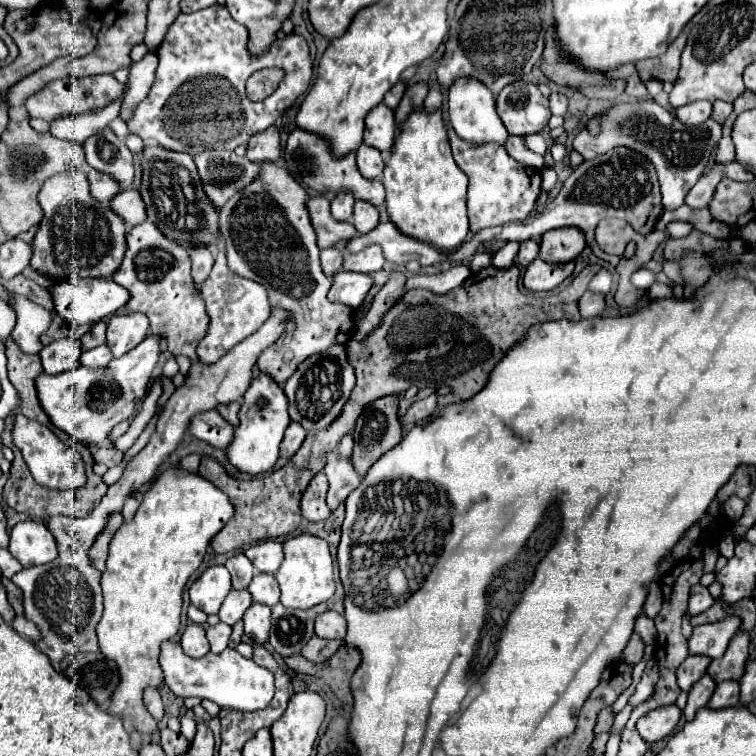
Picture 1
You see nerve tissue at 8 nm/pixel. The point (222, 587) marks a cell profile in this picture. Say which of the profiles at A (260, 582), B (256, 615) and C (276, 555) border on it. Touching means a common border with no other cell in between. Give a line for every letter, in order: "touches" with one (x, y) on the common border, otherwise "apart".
A: apart
B: apart
C: apart

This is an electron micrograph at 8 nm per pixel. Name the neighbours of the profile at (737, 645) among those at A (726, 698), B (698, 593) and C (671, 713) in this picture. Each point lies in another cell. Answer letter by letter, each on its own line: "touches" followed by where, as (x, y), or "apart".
A: touches (728, 680)
B: apart
C: apart

